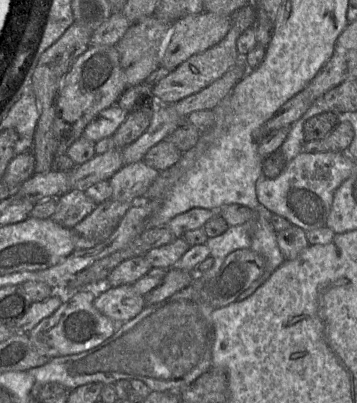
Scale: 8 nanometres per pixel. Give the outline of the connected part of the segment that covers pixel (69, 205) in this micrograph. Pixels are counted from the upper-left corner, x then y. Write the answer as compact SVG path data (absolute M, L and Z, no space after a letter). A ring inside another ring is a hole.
M72 189L58 198L57 207L51 219L63 227L72 229L89 215L96 205L85 191Z

